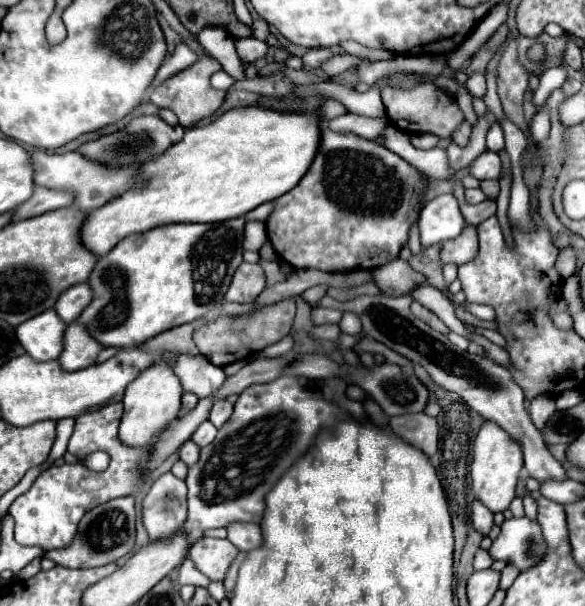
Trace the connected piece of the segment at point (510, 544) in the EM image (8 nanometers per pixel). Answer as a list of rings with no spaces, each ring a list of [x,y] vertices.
[[[527,517],[503,521],[499,537],[493,541],[489,555],[513,563],[519,571],[525,571],[541,561],[545,553],[545,541],[541,527]]]

